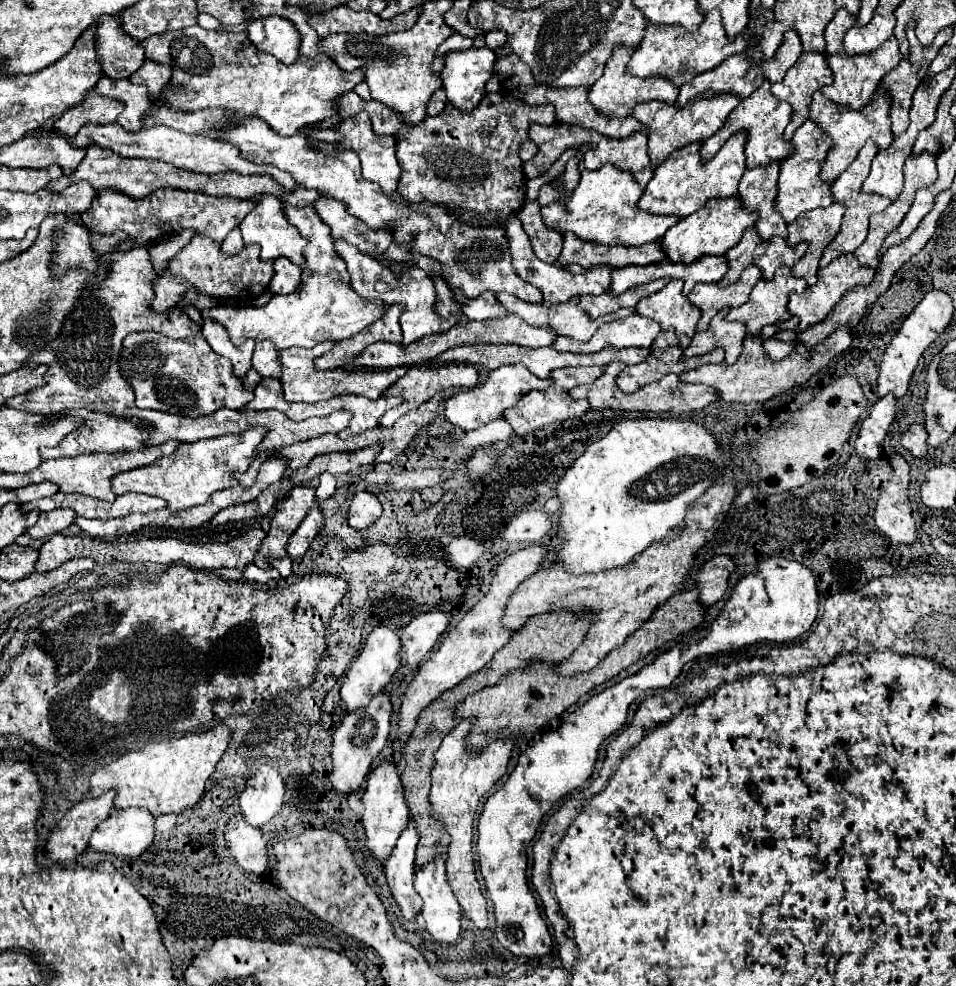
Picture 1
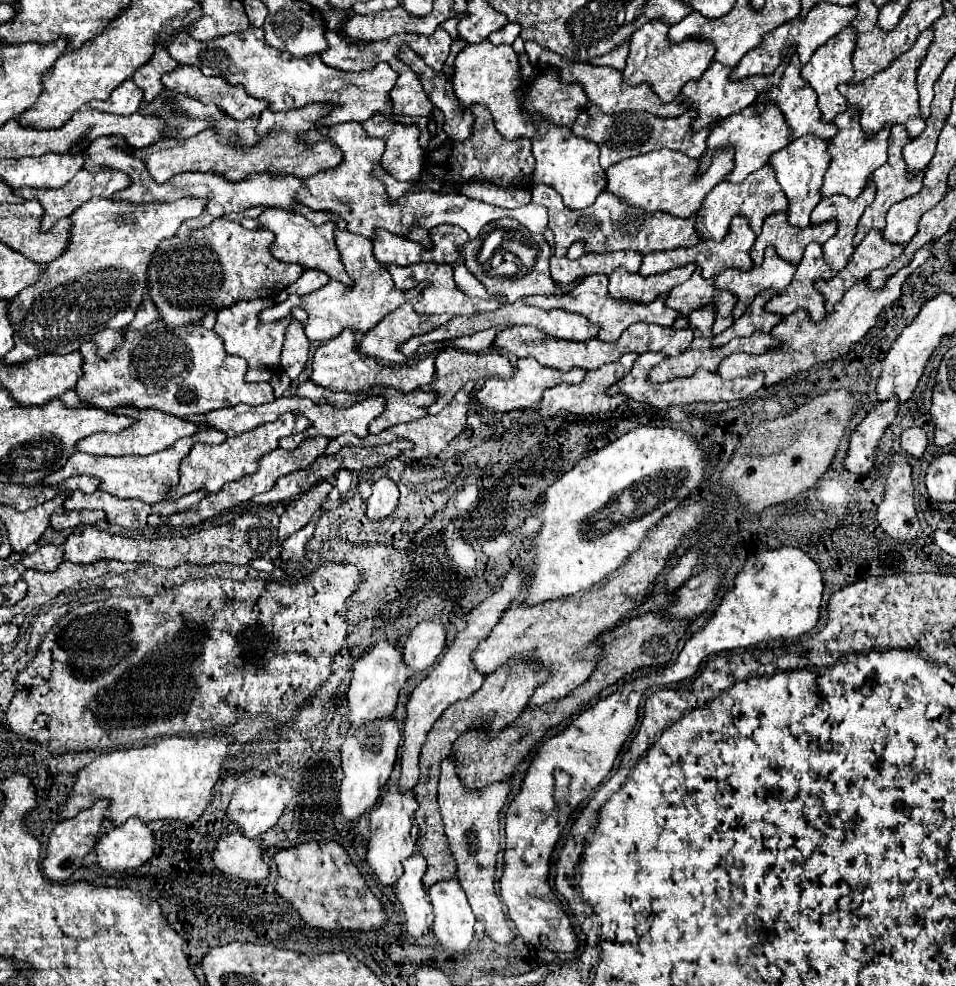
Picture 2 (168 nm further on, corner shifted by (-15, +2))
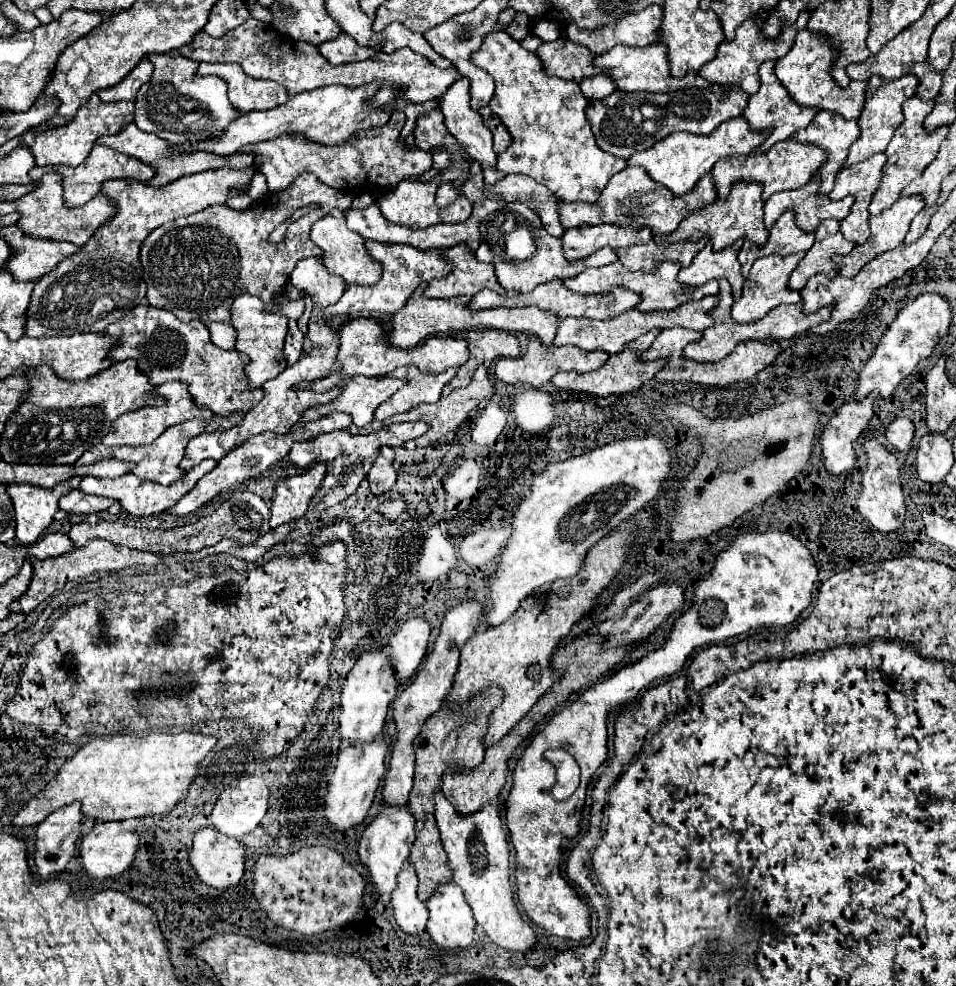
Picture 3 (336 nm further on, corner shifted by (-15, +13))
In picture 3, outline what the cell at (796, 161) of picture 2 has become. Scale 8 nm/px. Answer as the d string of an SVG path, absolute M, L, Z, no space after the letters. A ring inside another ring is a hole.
M819 111L813 121L793 133L793 139L805 145L821 143L821 149L827 153L827 161L817 169L813 177L819 177L819 191L817 195L827 195L833 189L835 175L841 171L841 165L847 159L847 151L851 143L859 137L857 121L845 121L837 113Z

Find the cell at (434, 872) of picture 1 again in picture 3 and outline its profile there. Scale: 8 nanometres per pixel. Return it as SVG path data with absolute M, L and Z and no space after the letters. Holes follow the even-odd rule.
M443 883L427 899L427 933L443 949L469 947L475 935L475 917L463 891L453 883Z

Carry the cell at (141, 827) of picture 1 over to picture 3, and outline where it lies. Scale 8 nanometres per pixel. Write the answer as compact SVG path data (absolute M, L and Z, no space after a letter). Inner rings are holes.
M99 821L93 829L83 837L81 843L81 865L95 879L107 879L121 875L127 867L131 867L135 853L139 849L139 835L135 831L127 831L119 821Z

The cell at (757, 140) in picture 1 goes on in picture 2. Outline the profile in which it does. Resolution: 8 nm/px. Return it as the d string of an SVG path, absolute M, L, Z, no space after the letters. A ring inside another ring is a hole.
M793 54L791 56L791 62L789 66L785 68L785 74L781 78L779 84L775 84L771 90L763 92L763 96L759 96L759 104L757 108L763 110L763 104L765 100L771 100L771 102L777 102L777 106L783 110L785 114L785 120L789 124L789 132L791 132L791 140L793 138L799 138L803 134L815 134L815 136L823 136L823 138L833 138L839 128L833 124L833 122L823 122L823 116L821 116L821 110L817 106L817 94L815 90L807 84L807 80L801 78L801 62L799 62L799 56Z

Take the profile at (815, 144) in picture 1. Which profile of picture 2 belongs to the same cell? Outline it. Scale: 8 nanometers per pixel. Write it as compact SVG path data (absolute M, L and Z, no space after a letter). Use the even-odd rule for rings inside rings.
M849 106L843 114L839 114L833 120L839 126L839 134L831 140L831 166L825 174L825 182L821 188L823 196L833 196L833 194L845 194L849 198L859 196L859 192L865 186L865 180L887 162L887 140L891 126L885 124L883 130L875 134L865 134L865 130L859 124L859 108Z

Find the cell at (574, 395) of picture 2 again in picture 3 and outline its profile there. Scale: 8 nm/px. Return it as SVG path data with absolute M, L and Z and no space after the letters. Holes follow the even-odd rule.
M651 329L649 333L645 333L643 337L637 337L635 341L627 343L623 347L621 353L617 355L609 355L607 363L595 371L589 371L589 373L575 373L575 371L561 371L557 373L551 383L557 387L557 389L567 389L567 391L579 391L579 393L589 393L589 395L597 395L597 397L609 397L609 395L621 395L621 393L629 393L629 391L637 391L645 381L653 379L653 375L665 365L665 361L649 361L649 363L643 363L639 361L639 355L653 343L653 339L657 337L659 329Z

